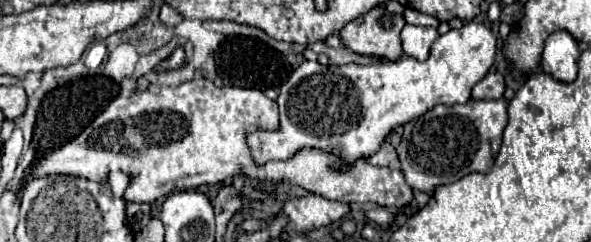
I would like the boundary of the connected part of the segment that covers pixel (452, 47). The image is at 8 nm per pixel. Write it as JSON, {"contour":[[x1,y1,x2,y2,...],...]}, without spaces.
{"contour":[[464,23,460,29,450,29,442,35,430,49,430,57,426,61,416,61,412,57,404,57,390,63,380,65,320,65,318,61,304,61,292,77,280,87,278,105,280,105,280,131,256,131,248,137,248,145,252,147,252,155,256,163,266,163,270,159,288,159,302,147,316,147,324,151,332,151,342,157,344,163,352,163,360,157,370,157,378,151,384,137,396,127,404,125,414,117,424,115,434,105,456,105,466,103,470,99,472,87,484,79,490,71,496,57,496,35,484,23]]}

